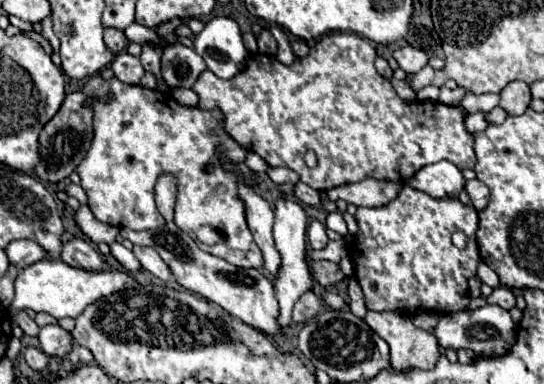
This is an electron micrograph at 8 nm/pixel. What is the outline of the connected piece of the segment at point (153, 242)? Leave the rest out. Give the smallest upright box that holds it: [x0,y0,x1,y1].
[120,223,284,335]

